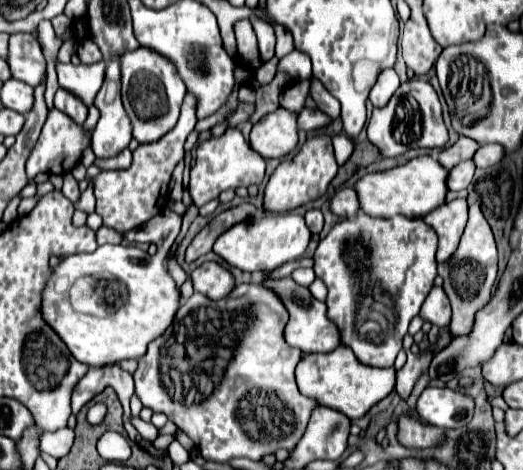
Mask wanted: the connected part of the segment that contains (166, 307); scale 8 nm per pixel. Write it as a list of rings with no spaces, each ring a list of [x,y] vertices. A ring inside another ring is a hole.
[[[165,209],[143,227],[125,233],[127,243],[155,243],[157,252],[153,257],[135,245],[103,245],[93,253],[65,257],[55,267],[55,275],[51,275],[51,283],[47,283],[47,291],[43,293],[43,317],[67,343],[77,361],[91,367],[105,367],[123,359],[141,359],[147,353],[147,345],[161,337],[173,323],[179,309],[181,291],[165,267],[165,259],[180,232],[181,224],[182,215]],[[88,275],[123,281],[129,289],[129,301],[117,313],[103,319],[77,313],[77,309],[71,305],[71,287]]]

